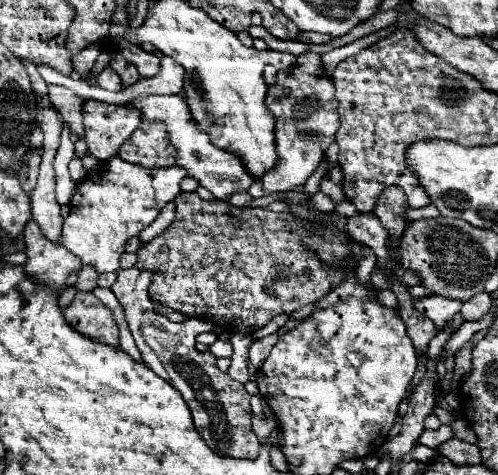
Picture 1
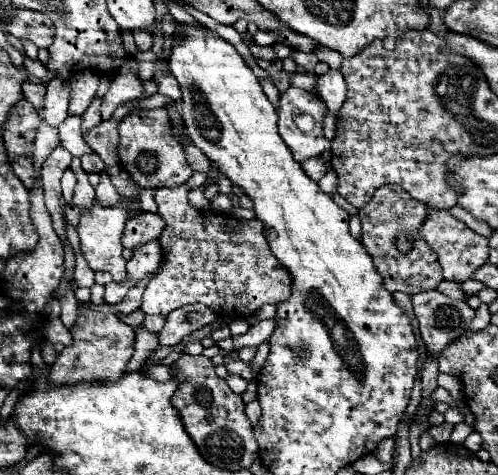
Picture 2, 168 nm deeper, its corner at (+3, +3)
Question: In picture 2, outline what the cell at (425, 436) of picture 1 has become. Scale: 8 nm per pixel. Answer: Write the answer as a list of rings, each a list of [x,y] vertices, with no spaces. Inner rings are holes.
[[[459,423],[459,425],[455,425],[455,429],[453,429],[453,433],[451,433],[451,441],[455,441],[455,443],[463,443],[465,437],[467,437],[471,431],[473,431],[473,425]]]

